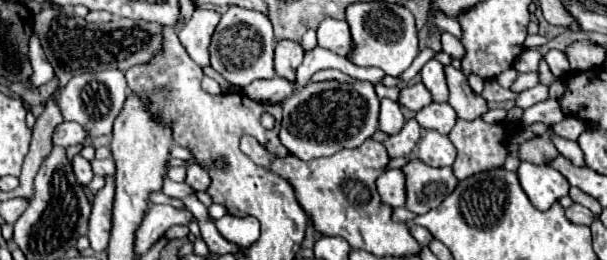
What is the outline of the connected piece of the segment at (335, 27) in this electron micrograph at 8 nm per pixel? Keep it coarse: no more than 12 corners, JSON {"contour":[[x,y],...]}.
{"contour":[[323,20],[317,28],[321,48],[349,56],[351,30],[345,20]]}

